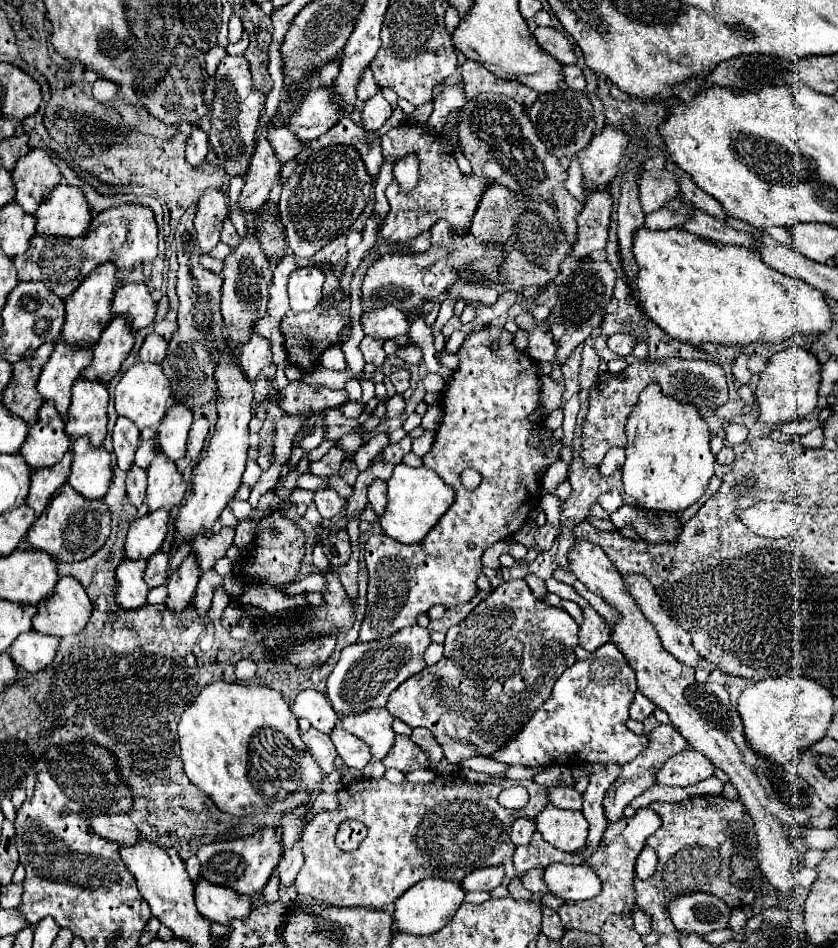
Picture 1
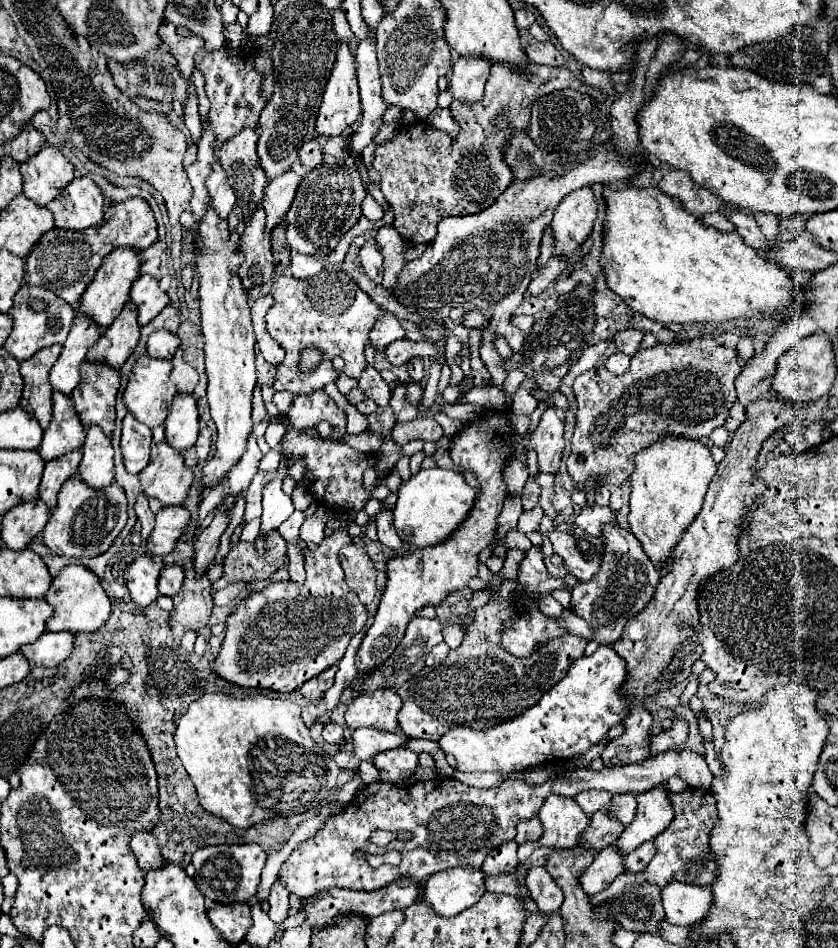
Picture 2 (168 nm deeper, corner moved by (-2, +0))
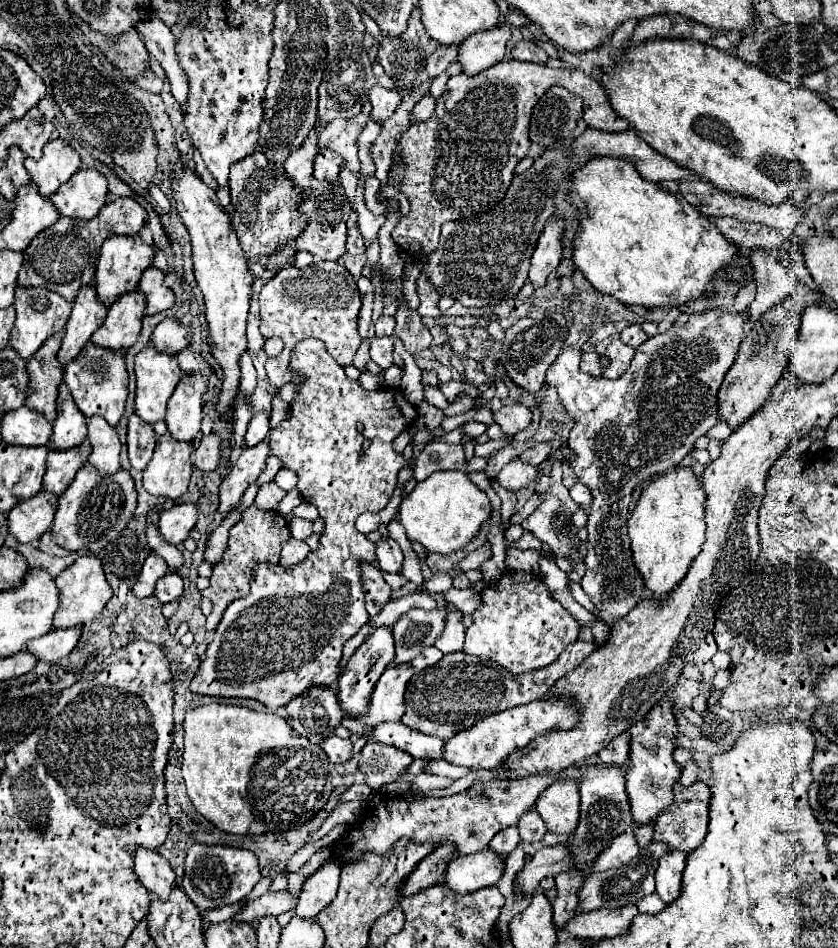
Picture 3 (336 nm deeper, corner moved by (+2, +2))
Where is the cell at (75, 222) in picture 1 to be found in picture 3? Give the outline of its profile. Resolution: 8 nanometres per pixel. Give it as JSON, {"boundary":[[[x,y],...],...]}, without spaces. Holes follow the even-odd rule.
{"boundary":[[[79,169],[49,201],[57,207],[61,217],[93,219],[105,203],[107,179],[93,169]]]}

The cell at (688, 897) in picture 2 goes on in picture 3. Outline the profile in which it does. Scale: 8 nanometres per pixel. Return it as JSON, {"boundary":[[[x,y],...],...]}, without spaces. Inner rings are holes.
{"boundary":[[[671,851],[671,853],[665,853],[665,857],[661,857],[659,861],[655,881],[657,881],[657,893],[665,905],[671,905],[681,895],[685,859],[687,859],[687,853]]]}

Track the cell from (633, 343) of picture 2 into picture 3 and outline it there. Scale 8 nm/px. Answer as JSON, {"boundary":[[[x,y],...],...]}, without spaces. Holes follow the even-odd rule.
{"boundary":[[[629,325],[629,327],[625,327],[625,329],[621,331],[619,339],[621,339],[625,345],[637,349],[643,341],[647,341],[647,335],[645,335],[645,331],[641,329],[641,325]]]}

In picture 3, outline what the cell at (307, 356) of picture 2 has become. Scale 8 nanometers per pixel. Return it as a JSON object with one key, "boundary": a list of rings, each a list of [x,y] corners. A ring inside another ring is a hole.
{"boundary":[[[313,337],[295,345],[291,353],[291,373],[301,377],[301,381],[295,383],[297,393],[291,401],[289,419],[269,433],[269,453],[275,455],[285,469],[297,473],[297,489],[305,501],[319,509],[319,515],[325,519],[325,531],[319,539],[319,547],[311,551],[303,563],[289,569],[257,565],[251,579],[251,593],[245,599],[233,601],[225,609],[223,619],[215,629],[215,637],[207,645],[207,657],[191,681],[191,691],[199,695],[251,697],[267,707],[283,707],[311,685],[331,685],[339,677],[337,665],[343,643],[369,621],[361,589],[359,561],[375,561],[375,543],[367,541],[353,523],[357,515],[365,511],[381,511],[389,503],[397,485],[397,471],[409,465],[401,453],[391,449],[391,441],[415,421],[417,409],[399,389],[363,391],[357,381],[347,379],[343,367],[337,365],[325,345]],[[357,423],[363,423],[363,433],[357,431]]]}

